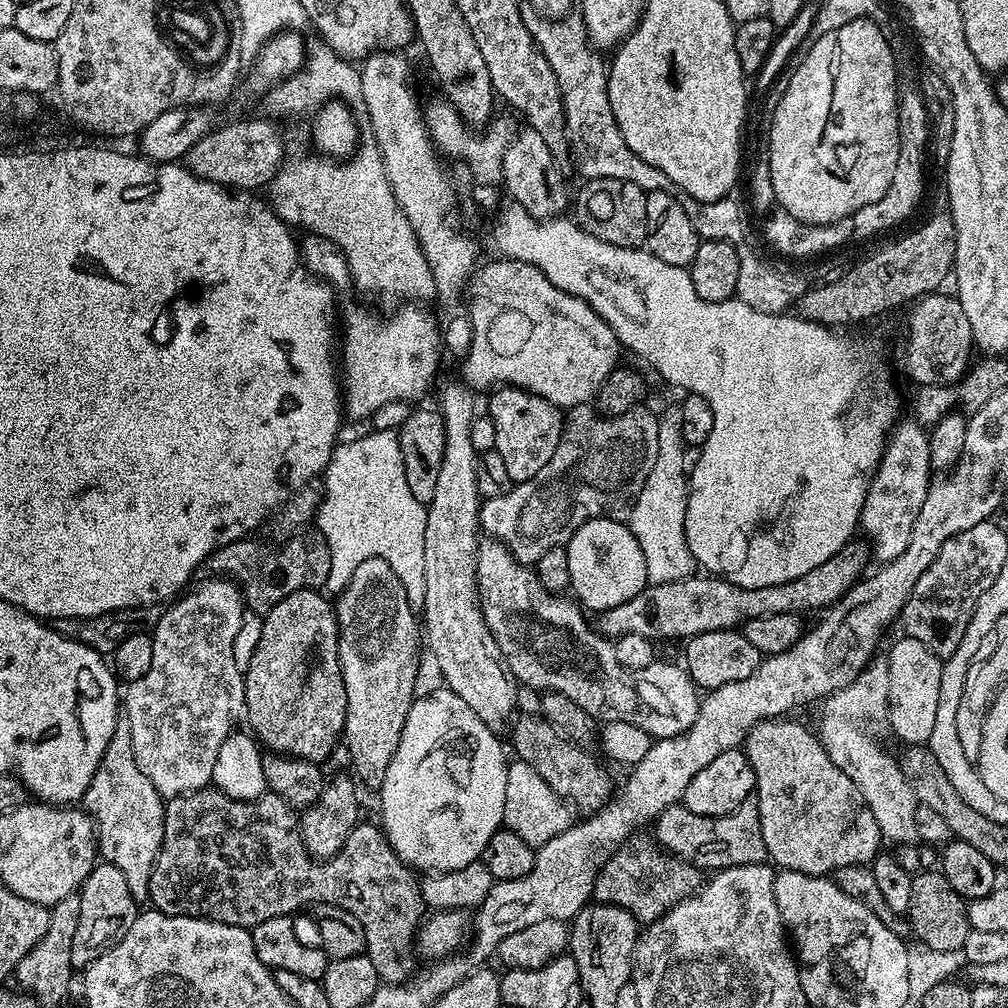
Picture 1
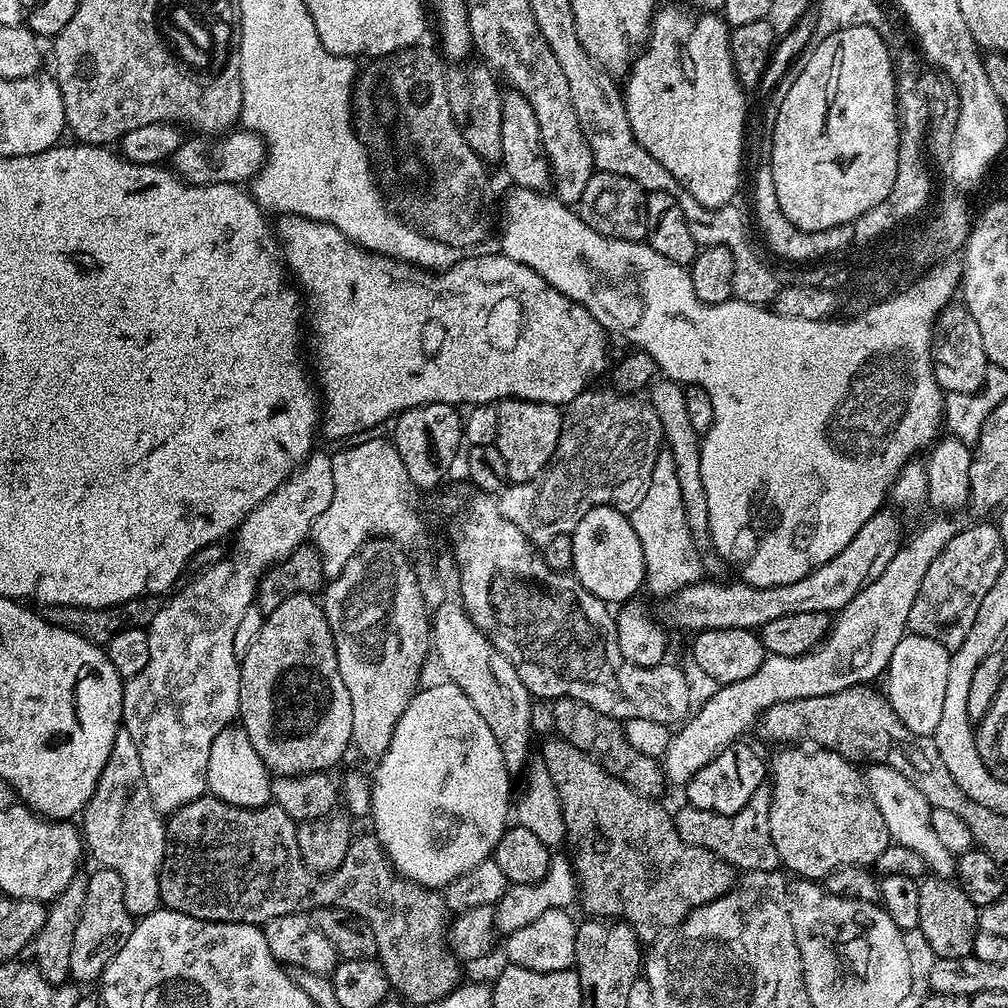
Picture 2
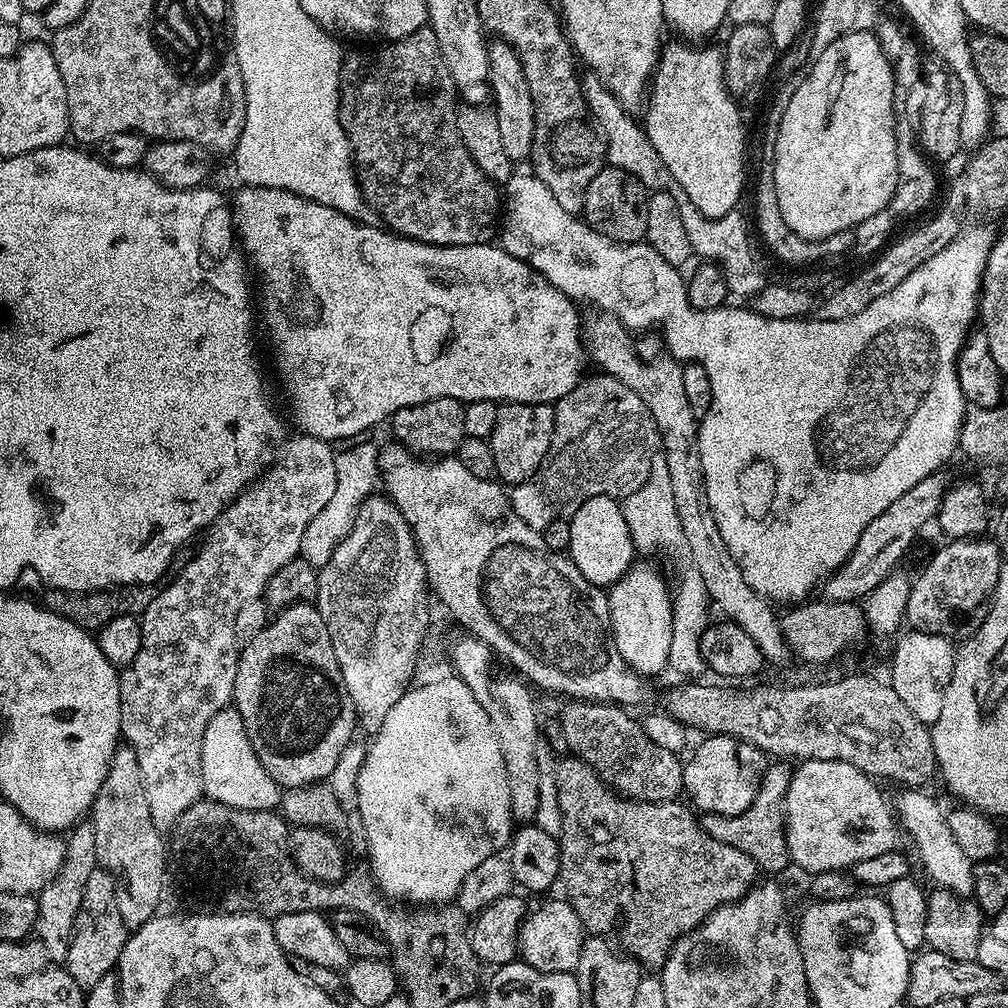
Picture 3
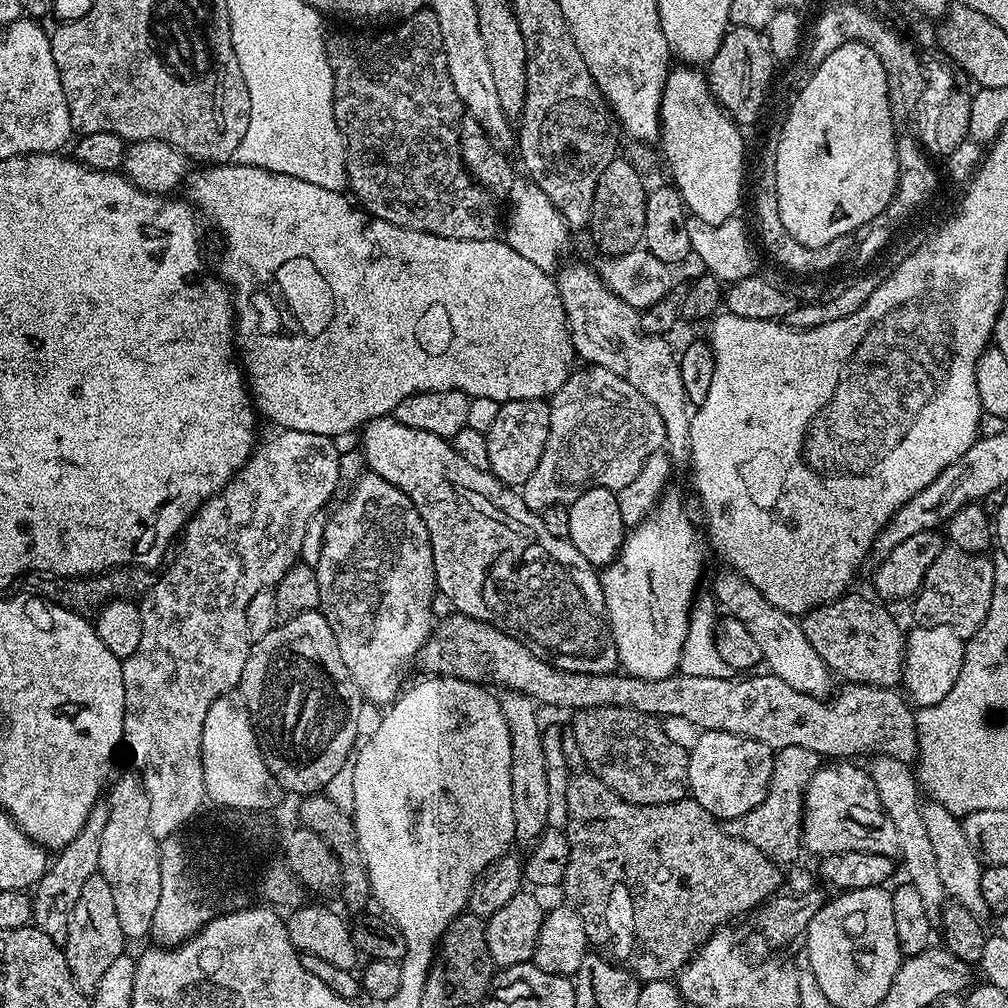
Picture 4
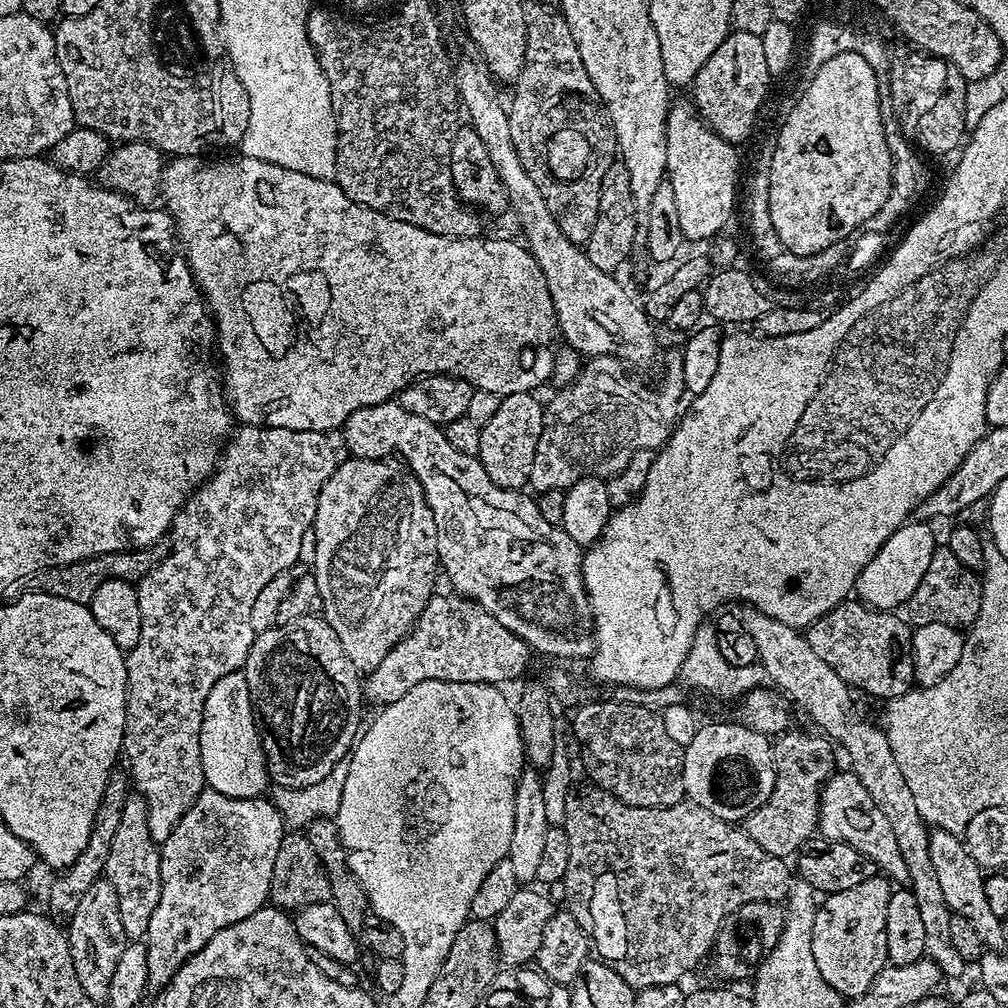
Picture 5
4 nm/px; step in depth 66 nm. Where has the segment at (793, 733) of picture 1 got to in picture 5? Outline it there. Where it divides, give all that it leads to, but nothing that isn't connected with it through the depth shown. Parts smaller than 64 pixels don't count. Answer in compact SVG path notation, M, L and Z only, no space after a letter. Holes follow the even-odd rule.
M851 770L837 771L828 779L823 792L820 794L820 822L819 831L823 839L842 840L844 843L854 846L854 850L861 857L867 858L875 864L877 869L885 877L896 882L908 880L906 862L898 848L898 842L894 838L894 830L890 818L874 802L874 798L862 786L862 782Z

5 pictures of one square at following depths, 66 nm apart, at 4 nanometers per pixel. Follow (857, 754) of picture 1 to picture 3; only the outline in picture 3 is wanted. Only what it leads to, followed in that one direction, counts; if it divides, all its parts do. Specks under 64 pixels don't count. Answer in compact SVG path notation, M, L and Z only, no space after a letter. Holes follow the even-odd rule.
M904 790L901 796L894 800L894 812L902 825L903 831L912 835L916 843L916 852L920 855L920 862L928 871L929 876L936 880L935 887L952 891L956 895L971 897L974 886L972 873L974 862L958 846L954 834L948 825L946 808L943 808L932 796L927 796L924 790ZM908 831L908 832L907 832Z

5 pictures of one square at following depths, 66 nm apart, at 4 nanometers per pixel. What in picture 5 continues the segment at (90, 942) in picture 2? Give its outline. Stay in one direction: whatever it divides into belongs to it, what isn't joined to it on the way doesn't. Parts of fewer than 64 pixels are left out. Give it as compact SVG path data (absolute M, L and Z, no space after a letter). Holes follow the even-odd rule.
M103 878L93 882L78 898L78 906L74 906L69 920L72 921L66 924L66 935L70 958L74 962L74 974L91 1000L107 1001L110 977L114 974L114 962L118 962L122 947L118 900L110 882Z

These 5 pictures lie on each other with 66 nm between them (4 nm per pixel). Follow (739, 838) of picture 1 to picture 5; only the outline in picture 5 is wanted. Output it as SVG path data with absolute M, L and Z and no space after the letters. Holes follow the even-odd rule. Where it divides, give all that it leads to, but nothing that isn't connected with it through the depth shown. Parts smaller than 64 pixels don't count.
M789 730L775 737L772 745L776 767L774 790L764 805L742 822L744 831L754 838L754 842L758 842L758 846L762 846L762 850L781 858L795 857L817 835L820 794L838 768L836 756L832 753L833 741L823 734L812 732Z

